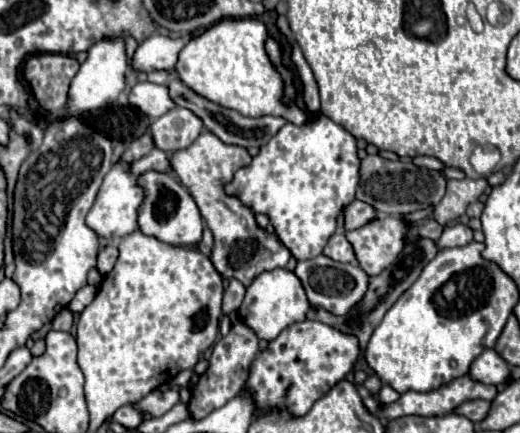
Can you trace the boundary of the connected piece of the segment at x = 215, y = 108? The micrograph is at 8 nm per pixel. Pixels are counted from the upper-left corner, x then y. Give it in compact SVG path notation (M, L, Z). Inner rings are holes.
M171 80L167 82L167 90L169 90L169 96L171 100L181 106L181 108L187 108L191 110L201 122L203 122L203 128L207 128L209 132L213 132L221 142L225 144L235 144L235 146L243 146L247 150L257 150L259 146L263 146L263 142L267 142L267 138L271 138L271 134L277 134L279 126L283 126L283 118L279 116L261 116L261 118L247 118L247 116L241 116L239 112L235 110L229 110L229 108L223 108L199 94L195 94L189 86L185 86L181 80Z

